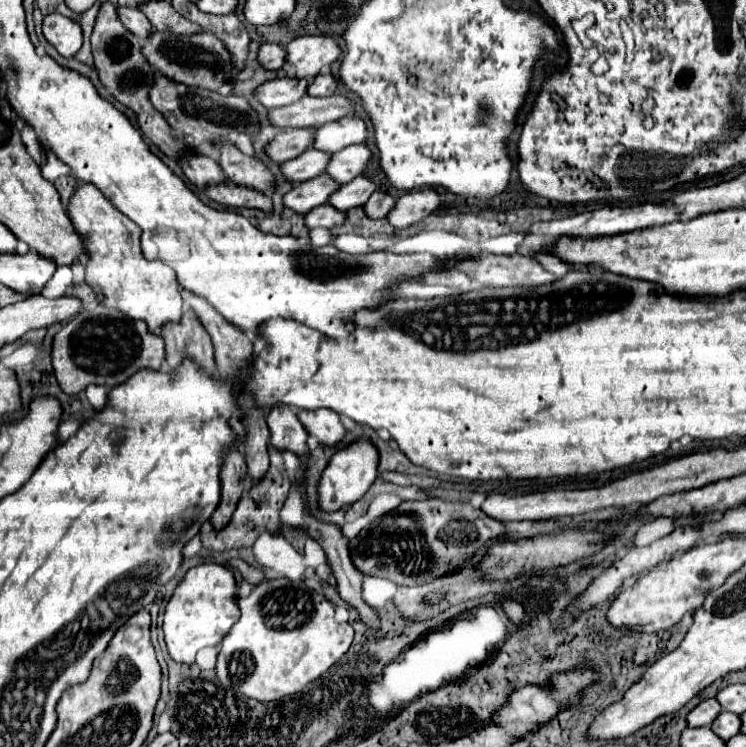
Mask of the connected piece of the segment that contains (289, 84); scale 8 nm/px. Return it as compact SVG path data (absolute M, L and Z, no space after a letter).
M277 78L261 84L255 94L267 108L289 106L295 100L301 100L307 94L309 82L305 78Z

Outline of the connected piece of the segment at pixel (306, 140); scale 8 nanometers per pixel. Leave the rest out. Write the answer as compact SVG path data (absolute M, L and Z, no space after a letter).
M287 128L277 134L277 138L267 144L267 154L275 162L287 162L301 156L307 148L311 148L315 140L317 128Z

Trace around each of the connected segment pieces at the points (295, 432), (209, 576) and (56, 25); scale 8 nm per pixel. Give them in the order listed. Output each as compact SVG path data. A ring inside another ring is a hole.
M275 404L269 410L267 416L267 426L271 432L271 444L277 450L291 450L295 454L299 452L309 452L307 450L307 432L303 428L303 424L299 422L297 414L293 410L289 410L289 406L283 404Z
M199 564L191 568L183 582L173 592L163 618L163 632L165 632L165 644L177 662L195 662L195 654L205 646L219 644L231 626L239 620L241 612L237 606L237 580L233 578L233 572L229 566L223 564Z
M47 14L43 18L43 36L65 58L75 56L75 52L81 48L83 42L79 24L75 20L69 20L63 14Z

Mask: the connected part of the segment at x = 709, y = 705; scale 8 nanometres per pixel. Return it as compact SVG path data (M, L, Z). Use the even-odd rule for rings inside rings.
M707 698L703 700L695 710L691 710L687 714L687 722L691 728L697 728L697 726L711 726L713 720L719 716L721 712L721 704L715 700L715 698Z

